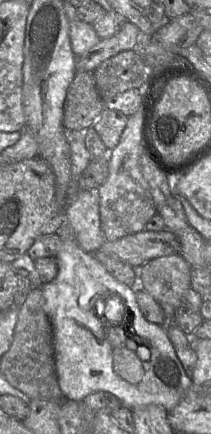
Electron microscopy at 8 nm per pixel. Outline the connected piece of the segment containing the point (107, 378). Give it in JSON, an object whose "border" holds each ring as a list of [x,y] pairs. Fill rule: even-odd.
{"border":[[[66,227],[64,243],[56,257],[59,273],[53,281],[43,284],[41,291],[45,299],[44,310],[53,326],[57,378],[63,400],[80,401],[91,393],[104,391],[115,395],[122,406],[131,410],[158,404],[170,413],[185,397],[192,380],[186,374],[165,330],[161,325],[147,321],[140,311],[136,296],[137,288],[116,280],[92,253],[84,251],[79,246]],[[126,343],[130,350],[136,352],[146,372],[137,385],[123,380],[114,371],[114,350]]]}

